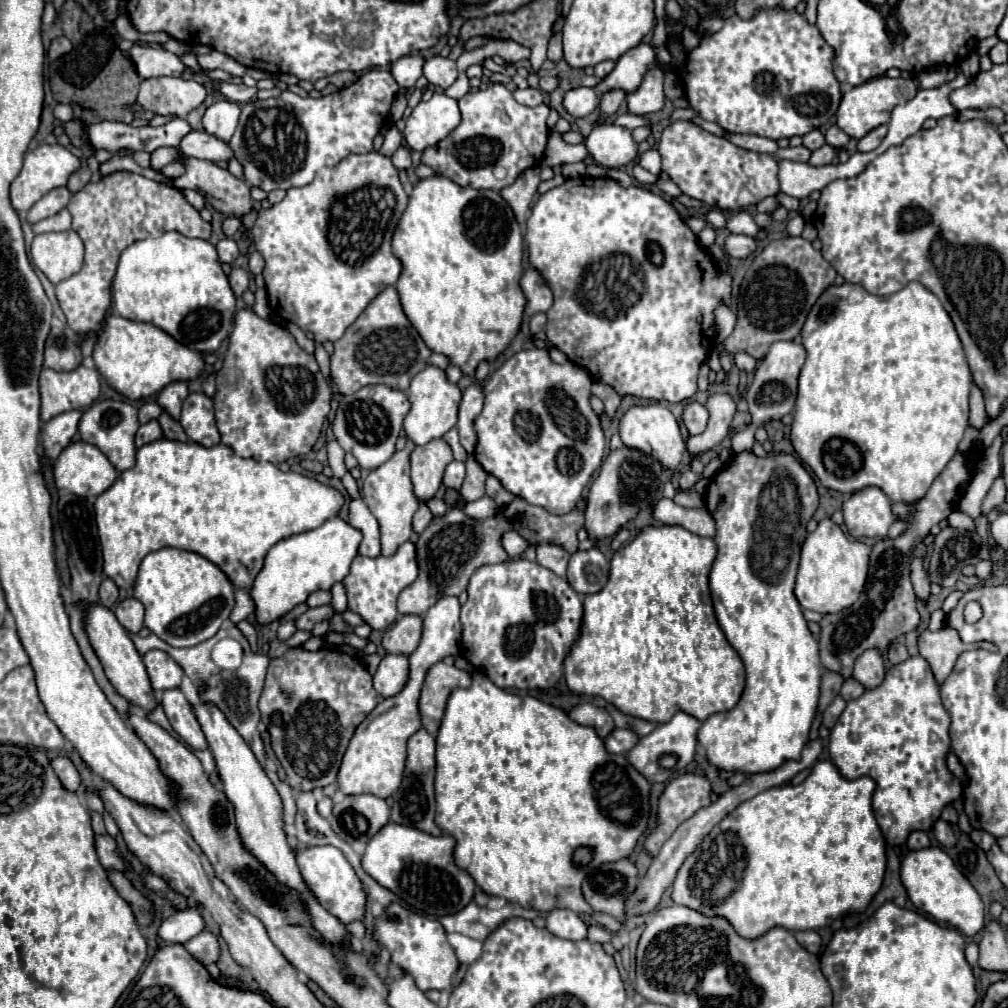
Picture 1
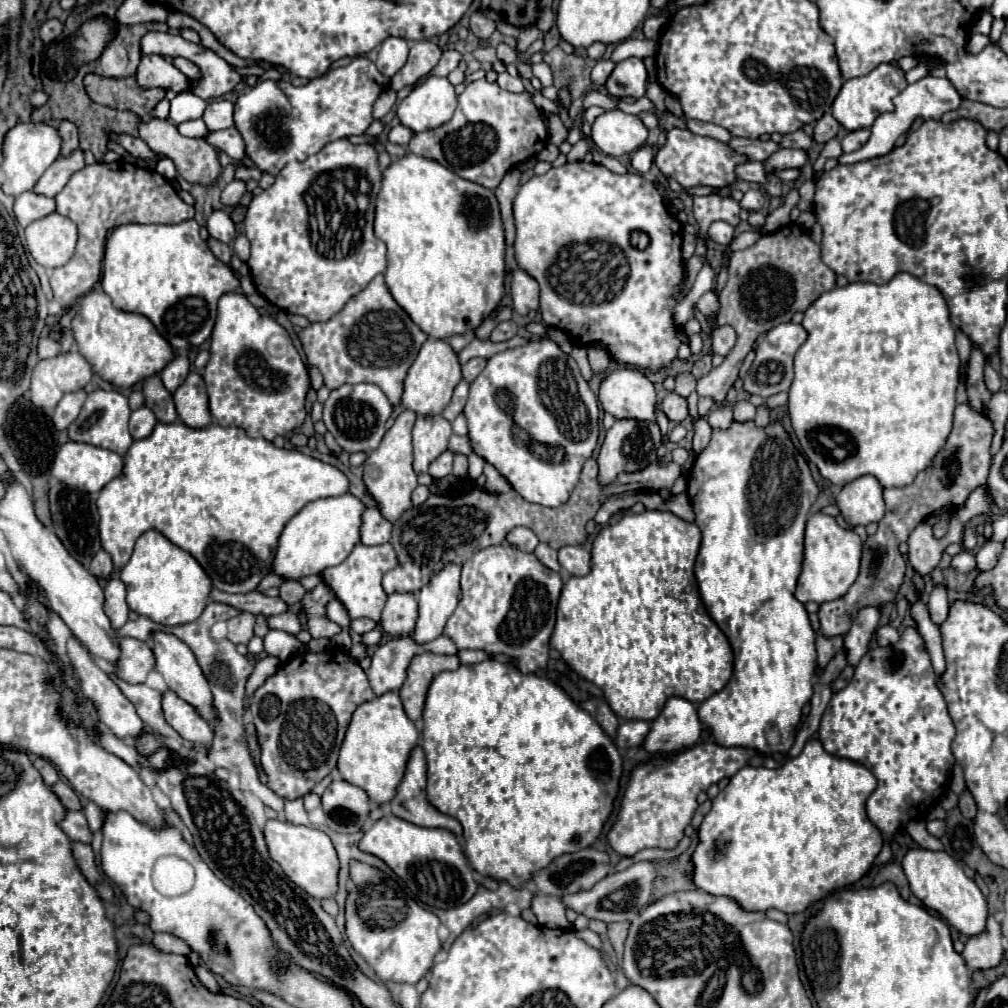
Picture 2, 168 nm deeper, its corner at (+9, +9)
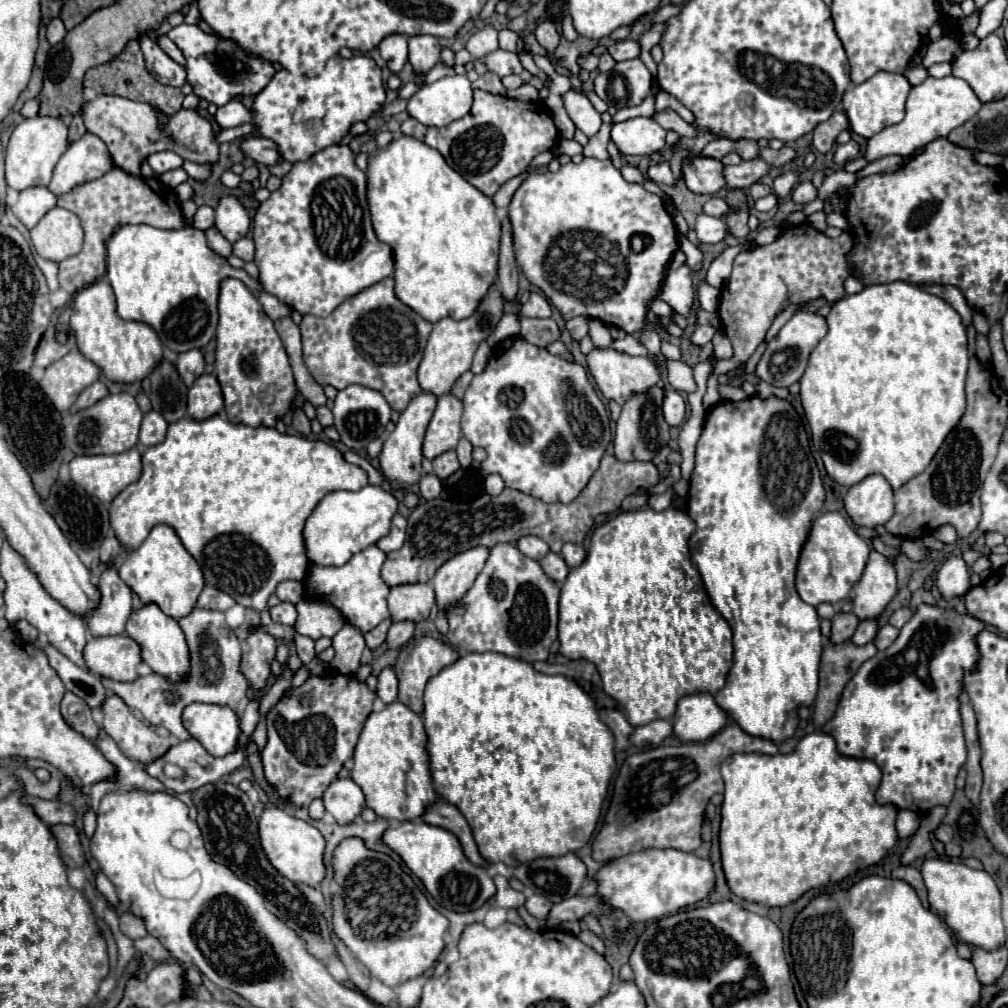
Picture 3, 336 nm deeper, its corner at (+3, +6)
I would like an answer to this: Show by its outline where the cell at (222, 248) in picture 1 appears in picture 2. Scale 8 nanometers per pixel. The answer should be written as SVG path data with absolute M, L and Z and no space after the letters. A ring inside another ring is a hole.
M215 210L211 214L211 218L207 220L207 230L209 230L211 238L221 240L225 244L229 244L235 238L235 224L229 218L229 214L223 210Z

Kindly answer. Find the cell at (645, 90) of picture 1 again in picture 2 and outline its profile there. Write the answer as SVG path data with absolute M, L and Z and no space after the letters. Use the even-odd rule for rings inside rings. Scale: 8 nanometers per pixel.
M627 58L615 64L615 70L605 82L609 96L621 98L643 98L647 90L647 70L643 60Z

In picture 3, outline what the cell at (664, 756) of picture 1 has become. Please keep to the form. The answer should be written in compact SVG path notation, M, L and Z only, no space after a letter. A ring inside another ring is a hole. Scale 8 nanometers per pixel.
M709 693L681 697L673 717L677 717L673 719L673 735L685 743L701 743L727 723L725 711Z

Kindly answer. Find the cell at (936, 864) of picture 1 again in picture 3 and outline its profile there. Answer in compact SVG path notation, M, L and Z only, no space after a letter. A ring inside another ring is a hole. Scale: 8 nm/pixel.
M925 859L921 875L927 887L930 909L945 919L951 931L969 945L983 949L997 949L1005 943L1005 927L1001 921L1001 893L985 871L965 867L963 863Z

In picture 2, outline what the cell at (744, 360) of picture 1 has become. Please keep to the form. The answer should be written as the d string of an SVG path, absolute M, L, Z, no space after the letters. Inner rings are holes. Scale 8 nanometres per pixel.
M731 326L715 328L713 330L713 352L725 356L733 348L735 340L737 340L737 336L735 336L735 330Z

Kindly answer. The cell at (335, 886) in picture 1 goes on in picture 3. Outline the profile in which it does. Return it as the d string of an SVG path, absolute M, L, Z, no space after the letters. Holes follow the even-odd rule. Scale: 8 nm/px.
M267 805L259 819L259 837L267 859L273 863L273 867L277 867L277 871L281 871L281 875L285 875L293 883L303 883L309 887L321 885L327 873L323 863L325 839L313 825L287 815L283 809L275 805Z

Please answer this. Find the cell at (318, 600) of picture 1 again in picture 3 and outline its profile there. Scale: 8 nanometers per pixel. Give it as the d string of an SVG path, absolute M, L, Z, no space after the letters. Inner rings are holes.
M281 581L279 585L277 585L277 597L281 599L281 601L287 601L287 603L299 603L301 599L303 599L303 593L305 593L305 589L303 589L303 583L301 581Z

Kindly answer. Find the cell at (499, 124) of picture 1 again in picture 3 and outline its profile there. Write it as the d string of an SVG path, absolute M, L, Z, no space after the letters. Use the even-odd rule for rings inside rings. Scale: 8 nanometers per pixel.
M475 89L469 115L447 127L429 127L423 141L437 149L451 169L461 173L485 195L493 197L505 181L527 171L533 157L551 151L559 141L559 131L547 107L543 109L531 101L525 103Z

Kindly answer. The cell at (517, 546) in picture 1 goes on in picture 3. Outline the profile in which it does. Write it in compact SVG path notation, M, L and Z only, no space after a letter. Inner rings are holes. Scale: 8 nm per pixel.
M525 535L525 537L521 537L519 541L517 541L517 547L519 547L519 551L523 553L523 555L527 555L527 557L531 557L531 559L543 559L545 557L545 553L549 551L549 545L543 541L543 539L539 539L539 537L535 537L535 535Z

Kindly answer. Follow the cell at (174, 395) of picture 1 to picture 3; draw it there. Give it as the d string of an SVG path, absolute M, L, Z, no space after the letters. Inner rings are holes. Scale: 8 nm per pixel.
M197 349L197 351L187 351L185 355L179 355L177 361L175 361L175 367L177 367L177 371L179 371L183 383L185 383L187 387L191 387L193 381L203 373L205 361L203 361L201 351Z

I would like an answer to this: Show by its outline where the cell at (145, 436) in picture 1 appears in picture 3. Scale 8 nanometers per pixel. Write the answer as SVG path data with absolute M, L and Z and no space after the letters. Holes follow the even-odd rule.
M149 411L143 415L143 423L139 431L139 441L143 443L143 447L161 443L165 439L165 433L167 433L167 421L157 411Z

